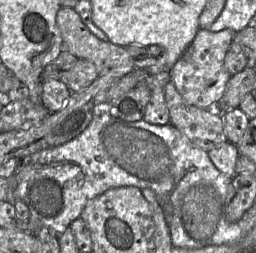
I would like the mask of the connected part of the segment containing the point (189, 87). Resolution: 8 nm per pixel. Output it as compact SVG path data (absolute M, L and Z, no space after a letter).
M199 29L192 43L170 70L171 81L182 98L201 109L213 109L222 99L231 75L225 68L225 56L234 41L231 29L213 32Z

